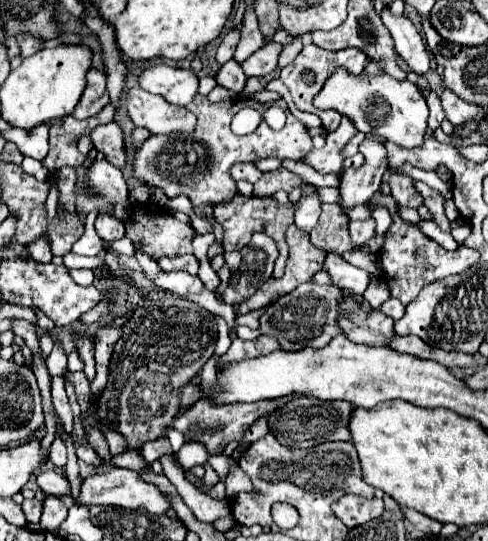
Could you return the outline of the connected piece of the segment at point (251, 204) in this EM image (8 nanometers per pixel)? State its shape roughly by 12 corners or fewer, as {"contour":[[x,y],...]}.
{"contour":[[235,197],[215,205],[225,229],[223,249],[241,251],[253,233],[267,233],[279,249],[273,277],[287,261],[285,231],[293,205]]}

